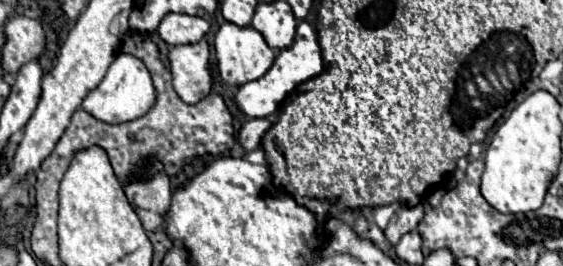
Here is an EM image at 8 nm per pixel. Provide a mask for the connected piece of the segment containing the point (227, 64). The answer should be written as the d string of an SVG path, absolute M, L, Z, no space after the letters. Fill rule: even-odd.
M223 23L221 29L215 35L215 51L217 51L217 67L221 73L223 83L241 87L241 83L249 83L253 79L259 79L269 71L275 59L275 51L265 43L263 35L257 33L253 27L237 27L233 23Z

